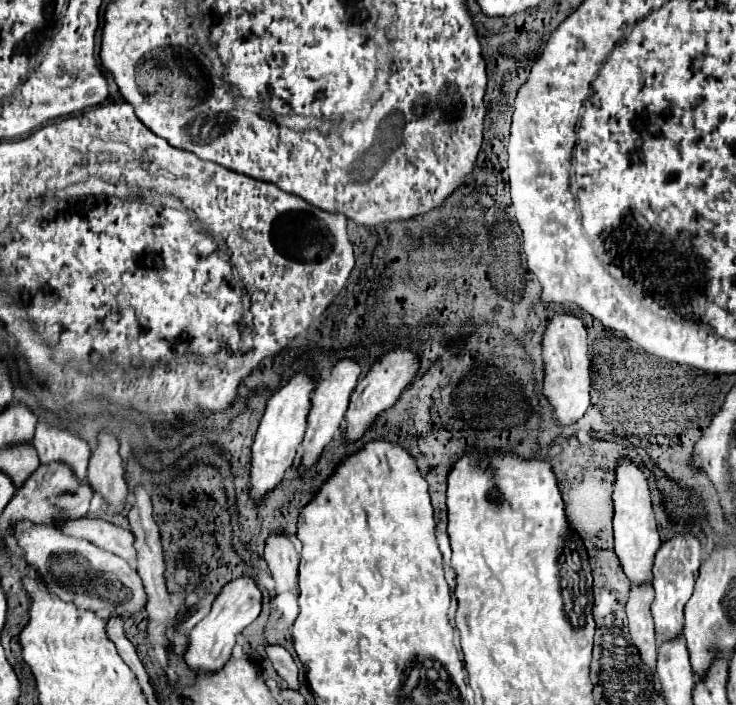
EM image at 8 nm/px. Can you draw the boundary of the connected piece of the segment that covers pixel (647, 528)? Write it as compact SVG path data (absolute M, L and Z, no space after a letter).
M622 458L616 464L616 480L614 480L614 548L616 554L624 566L624 574L630 578L632 584L638 582L650 582L652 580L652 564L654 564L654 552L660 548L660 536L658 526L654 520L652 500L650 500L650 482L634 460Z

